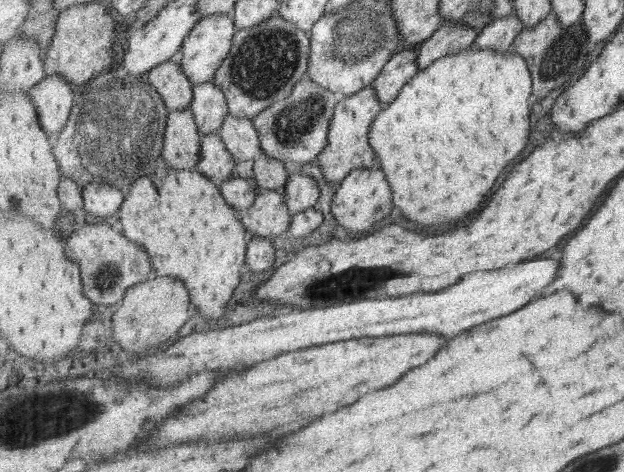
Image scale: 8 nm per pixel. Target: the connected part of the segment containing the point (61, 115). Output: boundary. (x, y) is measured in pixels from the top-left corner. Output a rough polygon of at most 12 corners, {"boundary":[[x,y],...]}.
{"boundary":[[47,76],[29,95],[45,133],[63,131],[76,103],[69,81]]}

